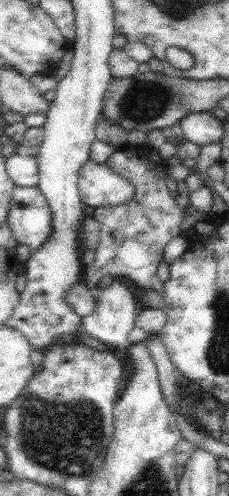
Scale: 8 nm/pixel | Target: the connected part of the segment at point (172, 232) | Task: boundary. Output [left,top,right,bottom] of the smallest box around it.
[82,147,185,297]

